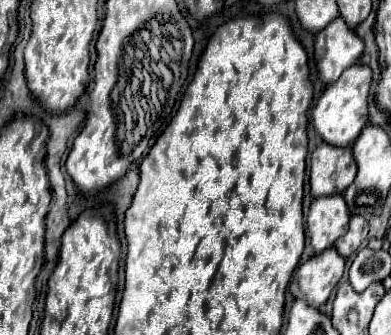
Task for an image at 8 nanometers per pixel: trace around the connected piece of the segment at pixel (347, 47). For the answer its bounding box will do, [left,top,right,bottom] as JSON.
[314,16,364,84]

